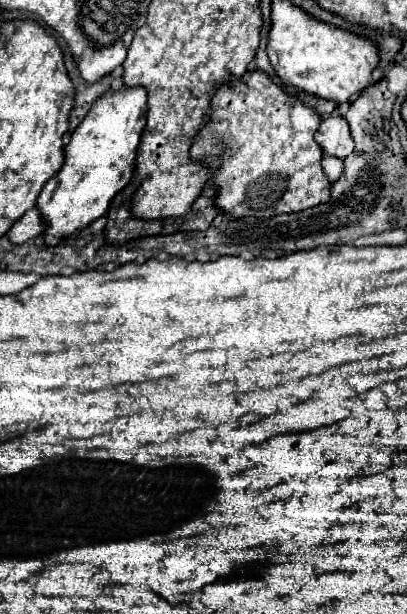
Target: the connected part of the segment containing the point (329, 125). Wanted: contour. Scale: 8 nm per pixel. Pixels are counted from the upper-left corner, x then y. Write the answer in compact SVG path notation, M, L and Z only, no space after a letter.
M334 114L322 120L320 128L314 134L316 142L322 146L324 154L336 156L336 158L346 158L354 150L354 140L348 130L348 122Z

